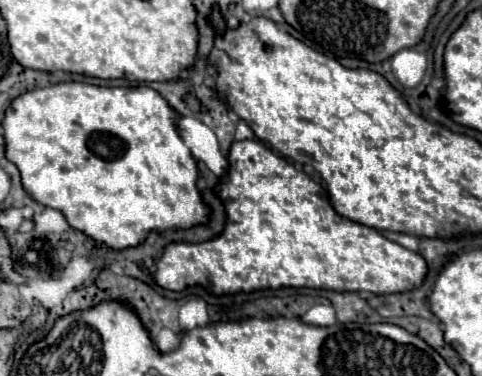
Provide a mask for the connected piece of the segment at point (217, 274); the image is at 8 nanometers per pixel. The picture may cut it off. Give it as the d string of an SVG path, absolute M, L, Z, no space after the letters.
M233 141L227 159L227 173L215 185L215 193L223 201L227 213L223 233L203 243L165 245L163 255L155 261L155 273L151 273L159 287L181 291L189 285L203 285L213 295L279 287L369 291L375 295L387 295L415 289L423 283L427 265L419 253L389 241L377 229L337 215L329 203L327 191L319 183L271 153L271 149L267 149L261 141Z

